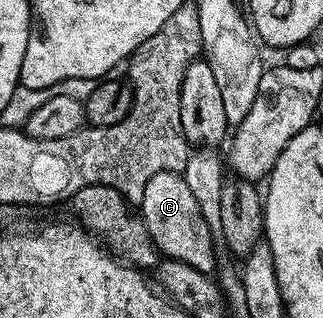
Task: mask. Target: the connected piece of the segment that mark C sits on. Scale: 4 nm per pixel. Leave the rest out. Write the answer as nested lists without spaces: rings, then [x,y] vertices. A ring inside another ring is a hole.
[[[160,172],[148,180],[144,188],[144,196],[140,203],[140,213],[152,240],[156,244],[159,255],[167,259],[175,258],[184,264],[192,264],[200,272],[210,274],[215,269],[214,249],[216,243],[212,232],[204,220],[191,189],[185,183],[181,173]],[[213,268],[213,269],[212,269]]]

